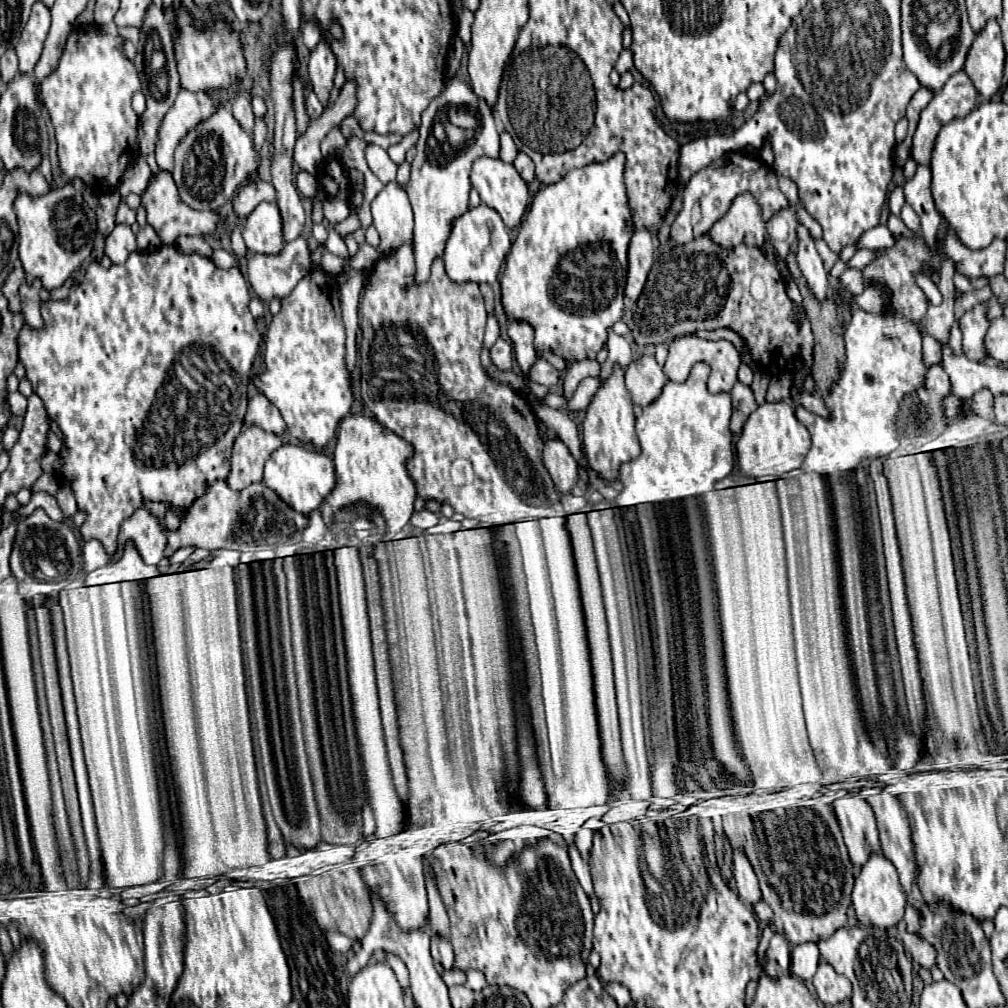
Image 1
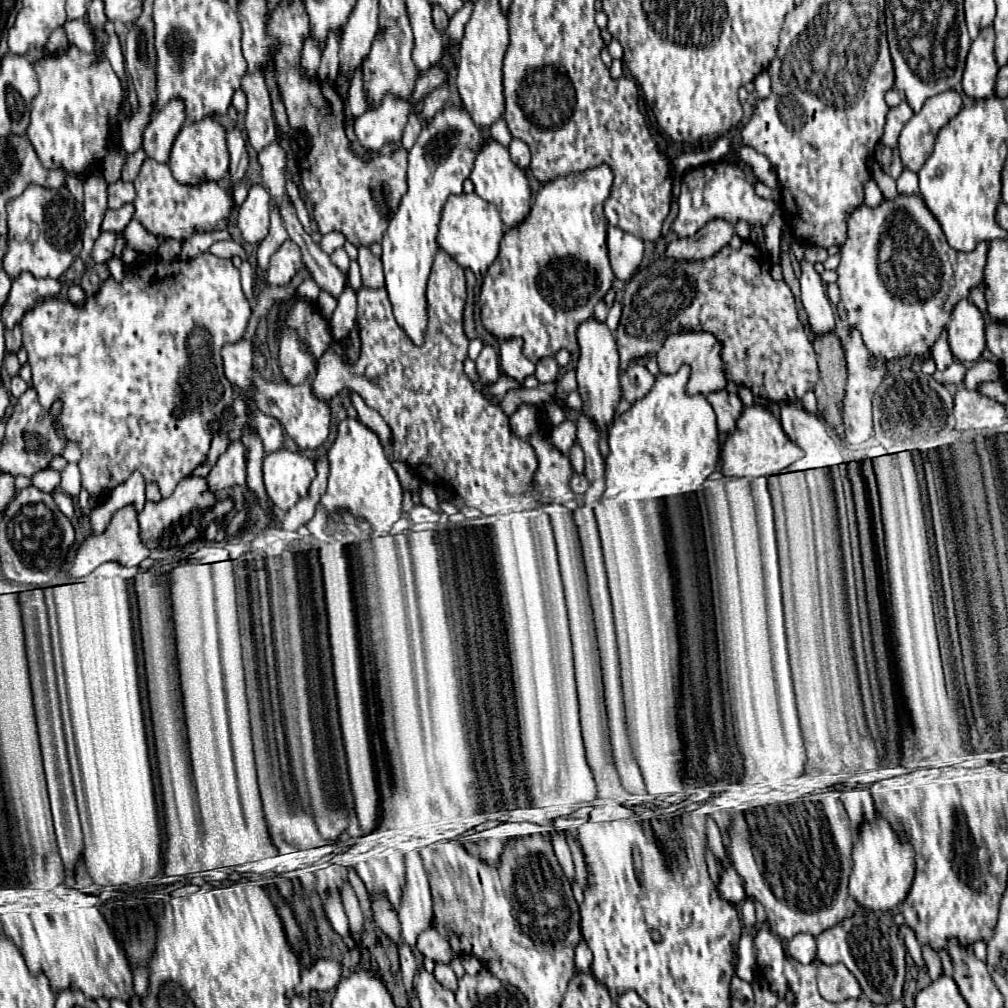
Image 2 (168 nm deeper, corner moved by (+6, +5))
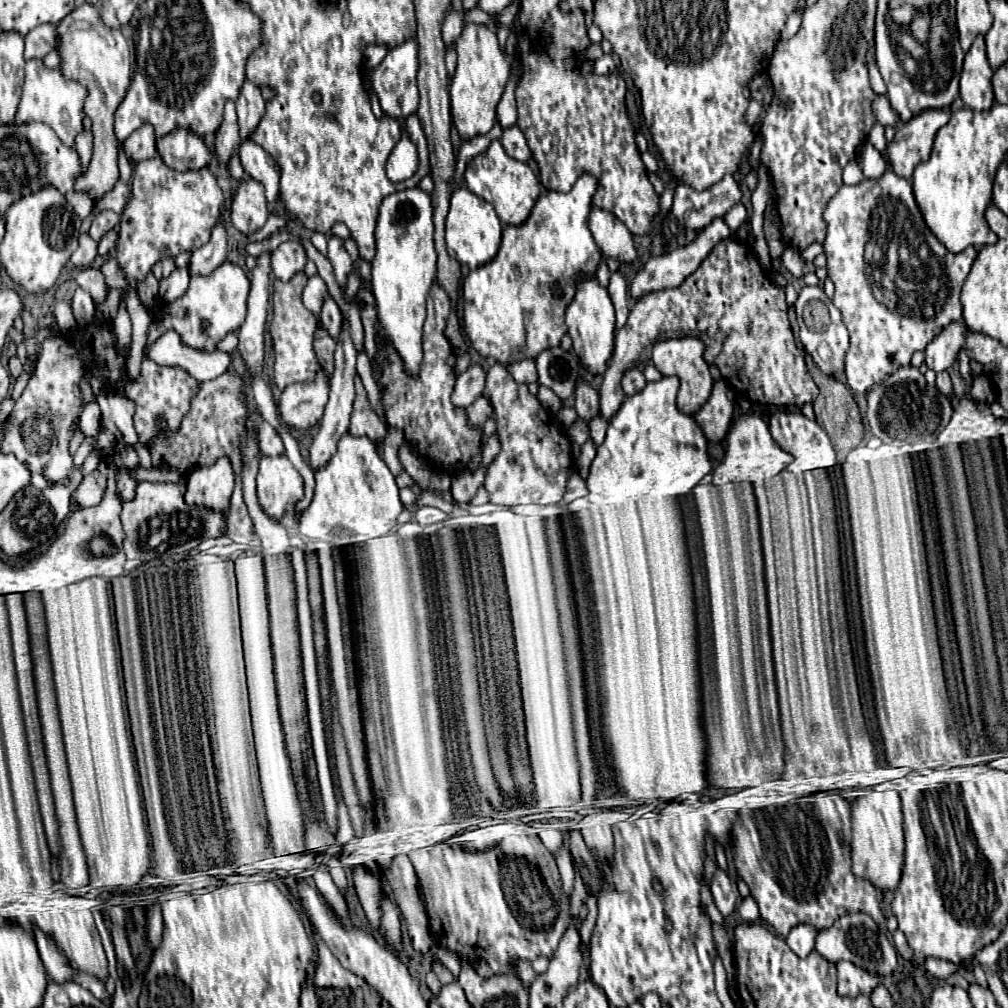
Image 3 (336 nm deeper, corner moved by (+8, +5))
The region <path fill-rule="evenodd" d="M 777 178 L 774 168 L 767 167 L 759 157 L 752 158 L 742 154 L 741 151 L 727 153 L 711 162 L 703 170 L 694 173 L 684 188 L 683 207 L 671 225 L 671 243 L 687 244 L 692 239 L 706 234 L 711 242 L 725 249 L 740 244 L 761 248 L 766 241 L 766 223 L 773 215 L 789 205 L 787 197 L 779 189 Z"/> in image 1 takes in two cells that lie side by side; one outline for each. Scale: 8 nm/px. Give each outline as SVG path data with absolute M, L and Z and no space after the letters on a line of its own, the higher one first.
M741 151L727 153L711 162L703 170L697 171L685 186L681 212L671 225L670 241L673 245L687 244L692 239L702 237L711 227L725 216L736 197L750 194L759 205L761 219L766 224L773 215L789 205L787 197L780 191L774 168L767 167L760 158L752 158Z
M750 194L736 197L725 216L717 221L706 234L711 242L729 249L744 244L761 248L767 230L761 219L759 205Z

